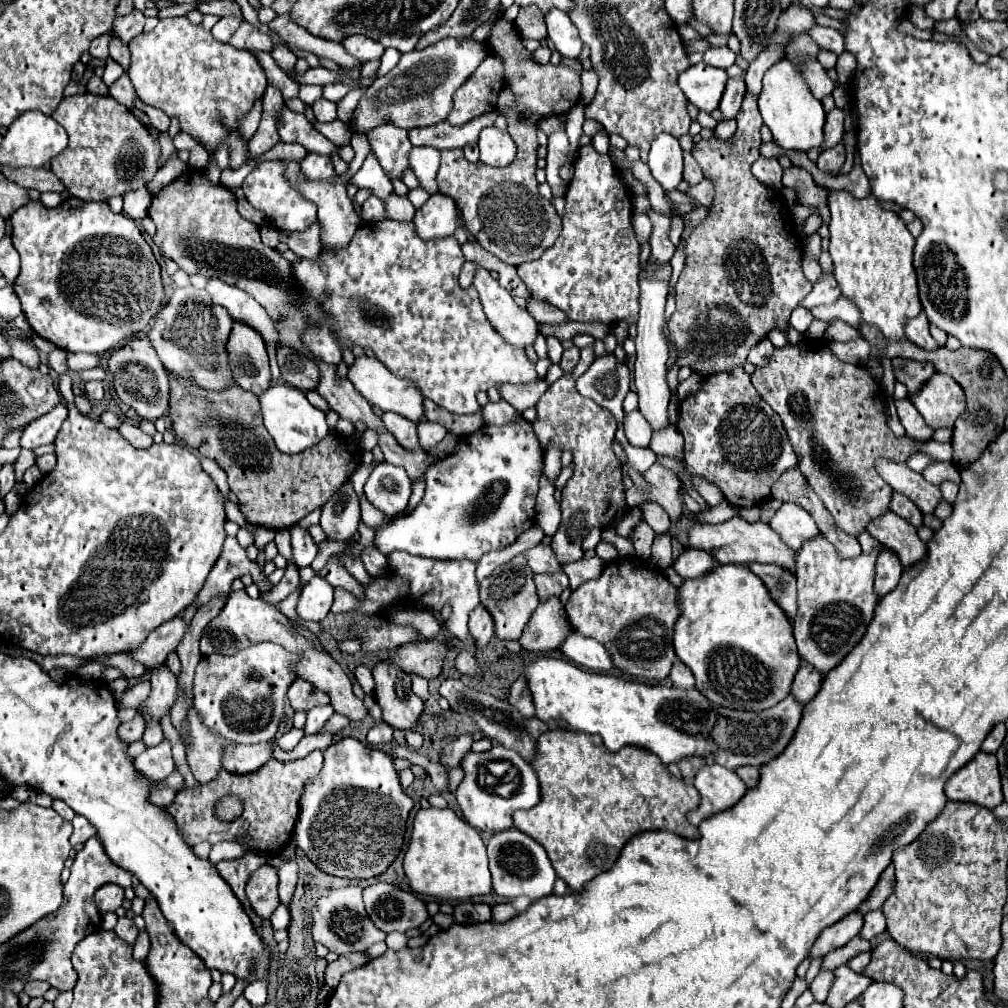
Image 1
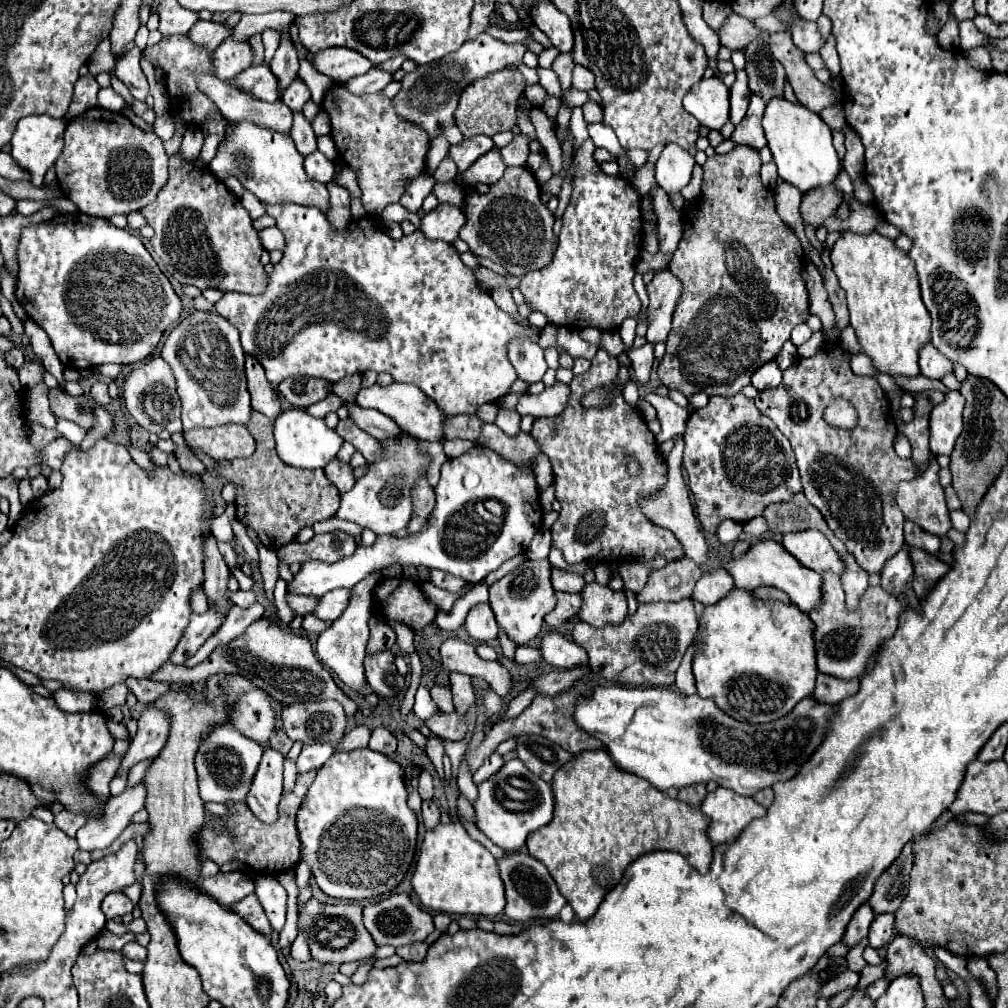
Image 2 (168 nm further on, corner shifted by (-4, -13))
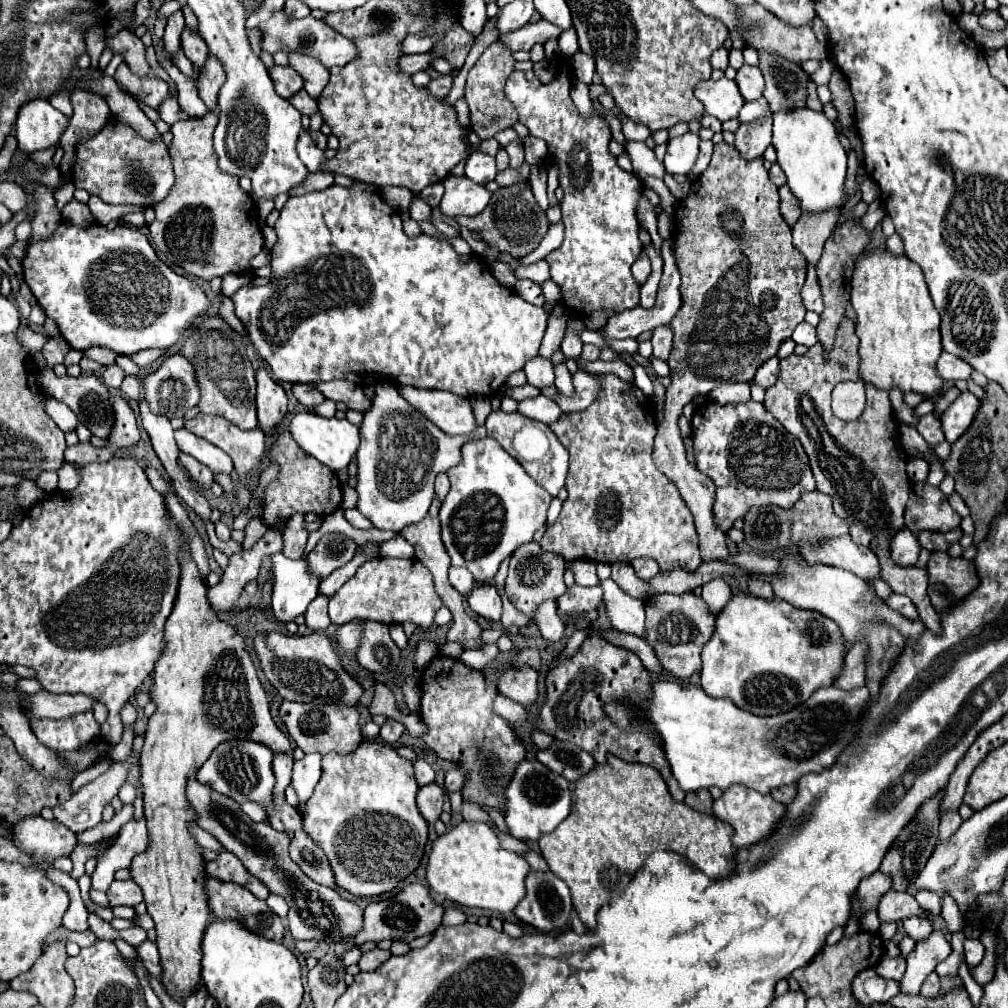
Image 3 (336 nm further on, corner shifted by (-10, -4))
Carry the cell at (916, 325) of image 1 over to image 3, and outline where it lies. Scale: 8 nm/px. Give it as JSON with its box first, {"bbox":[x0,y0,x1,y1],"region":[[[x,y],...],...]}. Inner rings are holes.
{"bbox":[936,352,972,380],"region":[[[942,352],[936,362],[936,372],[942,380],[968,380],[972,368],[950,352]]]}

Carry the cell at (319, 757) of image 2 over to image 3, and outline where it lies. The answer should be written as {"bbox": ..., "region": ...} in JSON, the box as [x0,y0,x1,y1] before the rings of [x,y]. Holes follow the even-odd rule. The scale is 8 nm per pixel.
{"bbox":[292,752,322,808],"region":[[[312,752],[306,754],[302,760],[294,762],[294,772],[292,772],[292,784],[298,794],[298,808],[306,804],[306,800],[312,796],[312,790],[320,778],[320,762],[322,754]]]}

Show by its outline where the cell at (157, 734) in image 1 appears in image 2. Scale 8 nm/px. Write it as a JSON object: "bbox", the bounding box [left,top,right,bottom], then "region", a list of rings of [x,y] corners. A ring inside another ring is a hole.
{"bbox":[128,761,150,787],"region":[[[140,761],[138,765],[134,765],[132,769],[130,769],[130,773],[128,773],[128,787],[132,787],[132,785],[138,785],[140,781],[142,781],[142,777],[144,777],[144,773],[146,773],[146,767],[150,765],[150,761]]]}

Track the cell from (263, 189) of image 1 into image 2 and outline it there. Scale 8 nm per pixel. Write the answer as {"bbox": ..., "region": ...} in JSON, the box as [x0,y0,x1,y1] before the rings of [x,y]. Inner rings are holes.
{"bbox":[216,203,538,415],"region":[[[278,203],[278,205],[266,205],[268,215],[272,215],[276,219],[276,227],[282,231],[284,235],[284,249],[282,249],[282,259],[278,264],[274,265],[274,270],[269,276],[268,287],[264,291],[264,295],[240,295],[240,293],[226,293],[218,303],[216,303],[216,313],[220,313],[222,317],[226,317],[232,325],[238,327],[240,331],[240,341],[244,347],[246,355],[252,355],[266,371],[266,379],[272,385],[282,383],[284,379],[288,379],[290,375],[304,375],[304,377],[318,377],[324,379],[328,383],[338,383],[340,379],[344,379],[346,375],[354,375],[354,373],[364,373],[364,371],[374,371],[374,373],[390,373],[394,381],[400,383],[412,383],[416,387],[420,387],[434,403],[440,405],[440,409],[446,415],[474,415],[476,409],[484,403],[492,403],[498,401],[500,397],[504,397],[510,389],[510,385],[518,379],[512,363],[508,361],[508,343],[514,337],[526,337],[526,339],[538,339],[534,333],[526,331],[524,327],[520,327],[512,315],[504,313],[494,301],[492,297],[480,289],[480,285],[476,285],[476,277],[472,273],[472,269],[468,269],[464,263],[460,263],[460,253],[456,251],[456,247],[452,243],[444,243],[444,241],[430,241],[422,231],[414,231],[414,241],[412,235],[402,237],[400,241],[394,241],[392,237],[388,237],[388,233],[384,231],[380,217],[376,215],[366,215],[366,233],[364,233],[364,223],[360,221],[352,221],[350,227],[338,231],[330,225],[326,213],[322,213],[316,207],[302,207],[302,205],[288,205],[288,203]]]}

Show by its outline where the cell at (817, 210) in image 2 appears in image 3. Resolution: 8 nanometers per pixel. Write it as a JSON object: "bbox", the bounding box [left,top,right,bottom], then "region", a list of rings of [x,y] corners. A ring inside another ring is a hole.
{"bbox":[792,208,840,264],"region":[[[830,208],[822,212],[802,212],[800,220],[792,226],[794,246],[806,256],[810,264],[816,264],[822,254],[826,238],[834,232],[840,210]]]}

